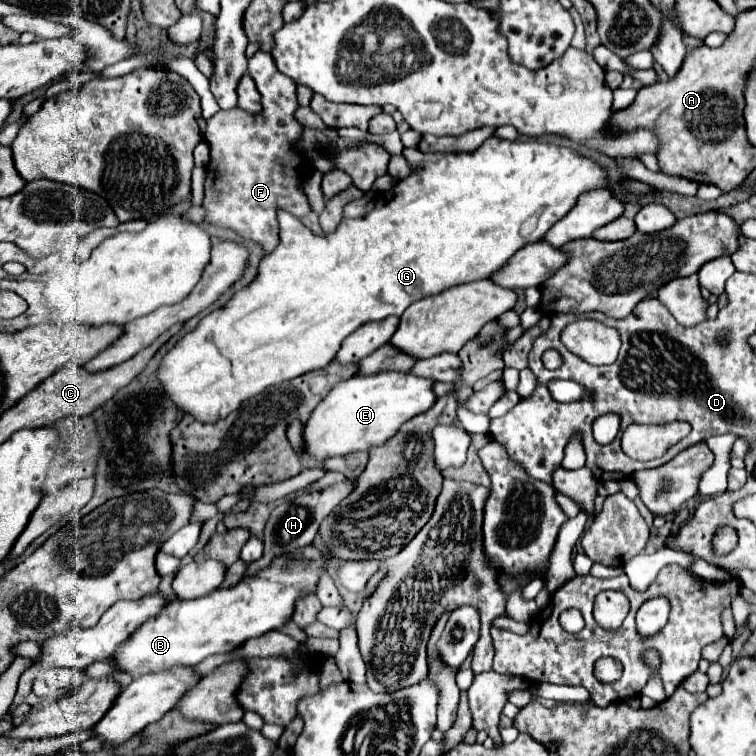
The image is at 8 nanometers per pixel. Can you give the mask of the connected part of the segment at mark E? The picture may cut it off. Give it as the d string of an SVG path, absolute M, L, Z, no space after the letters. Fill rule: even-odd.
M377 372L357 374L341 380L313 410L305 424L307 456L323 462L327 456L343 456L357 450L369 450L375 444L389 440L403 422L427 412L437 396L433 394L433 380L411 372Z

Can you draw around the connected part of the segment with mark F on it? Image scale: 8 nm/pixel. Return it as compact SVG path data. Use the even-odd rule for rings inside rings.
M255 52L249 58L249 74L261 94L263 112L251 116L241 108L231 112L219 110L207 120L205 140L211 148L211 160L207 166L205 200L207 222L235 230L239 236L249 238L271 254L279 244L277 208L283 208L299 218L311 212L307 196L301 190L301 170L309 164L301 152L293 148L303 126L293 118L297 104L295 84L287 80L271 60L269 52Z

